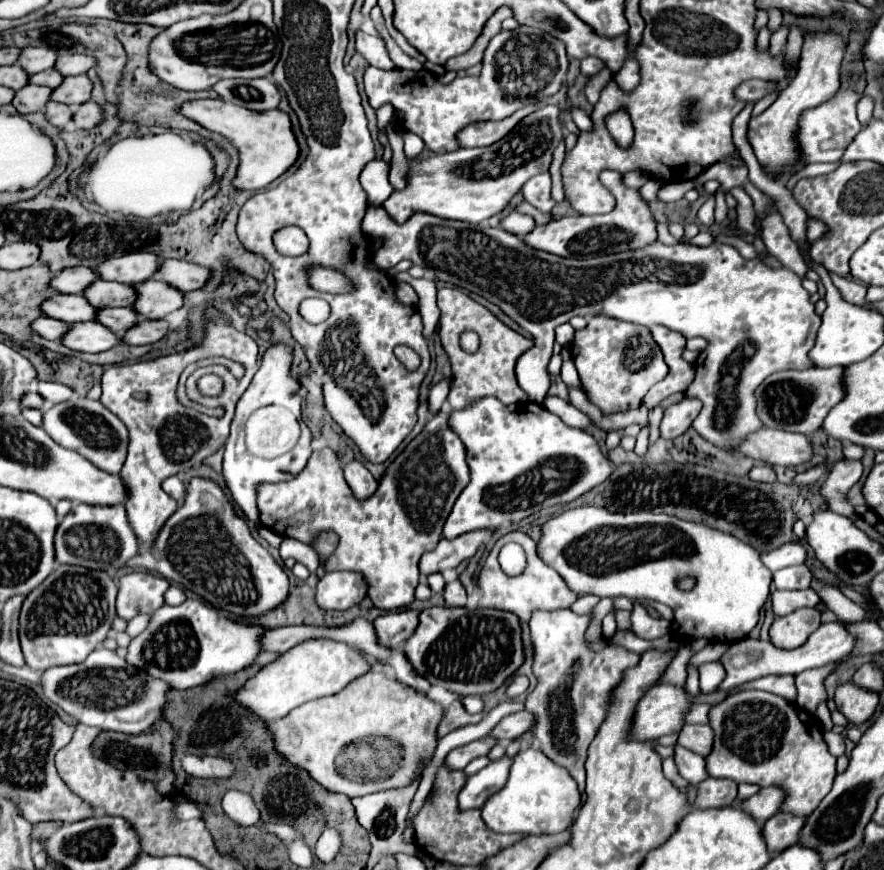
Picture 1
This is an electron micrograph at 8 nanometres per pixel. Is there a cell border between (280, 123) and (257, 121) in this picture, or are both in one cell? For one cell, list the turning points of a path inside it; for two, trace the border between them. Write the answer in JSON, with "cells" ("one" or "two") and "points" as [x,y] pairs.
{"cells":"one","points":[[270,119]]}

